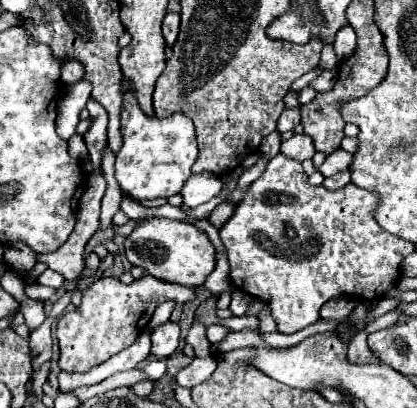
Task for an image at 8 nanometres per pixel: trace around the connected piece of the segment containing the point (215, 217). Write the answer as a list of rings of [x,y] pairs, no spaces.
[[[225,202],[225,204],[219,204],[211,214],[209,214],[209,222],[215,226],[215,228],[219,228],[221,224],[225,224],[231,216],[233,216],[233,210],[235,210],[235,206],[233,204],[229,204],[229,202]]]

